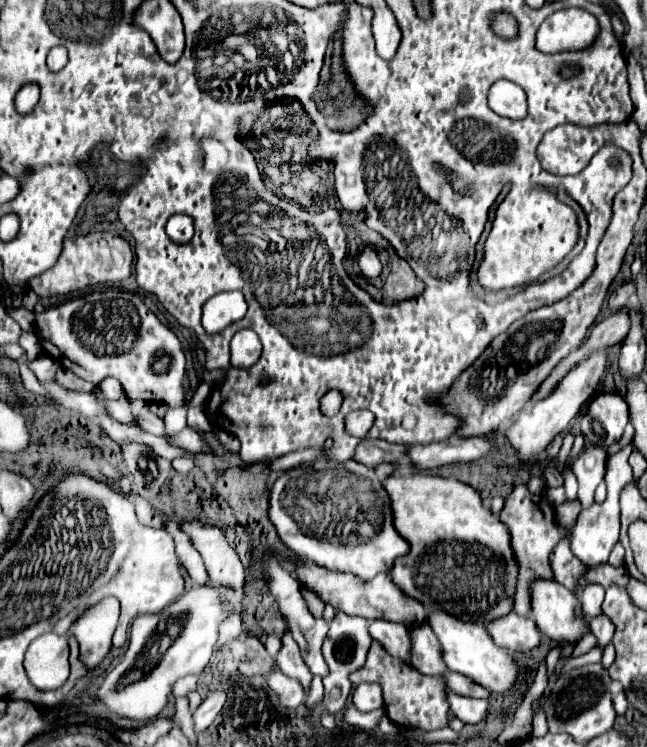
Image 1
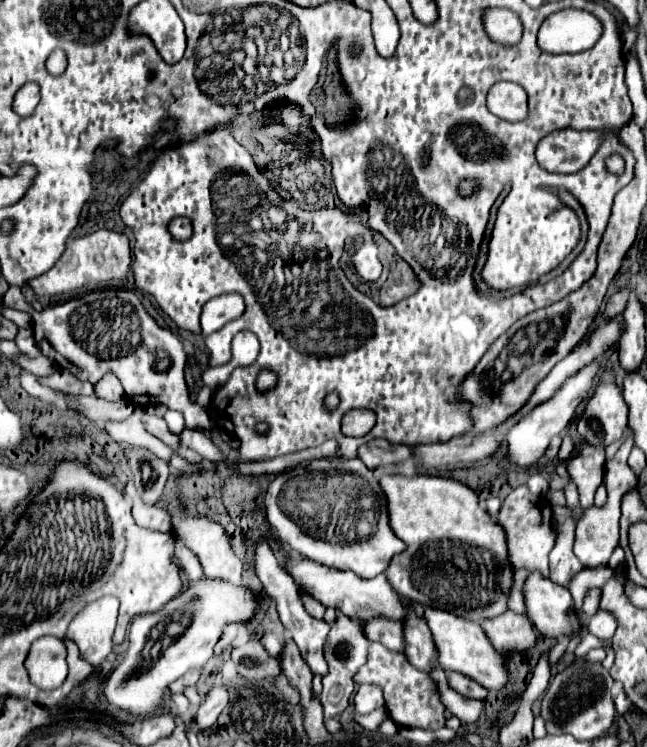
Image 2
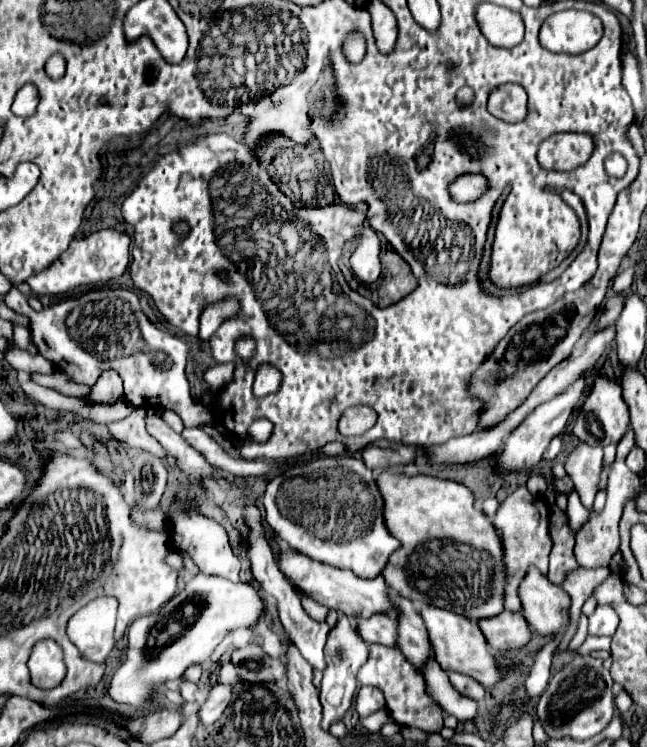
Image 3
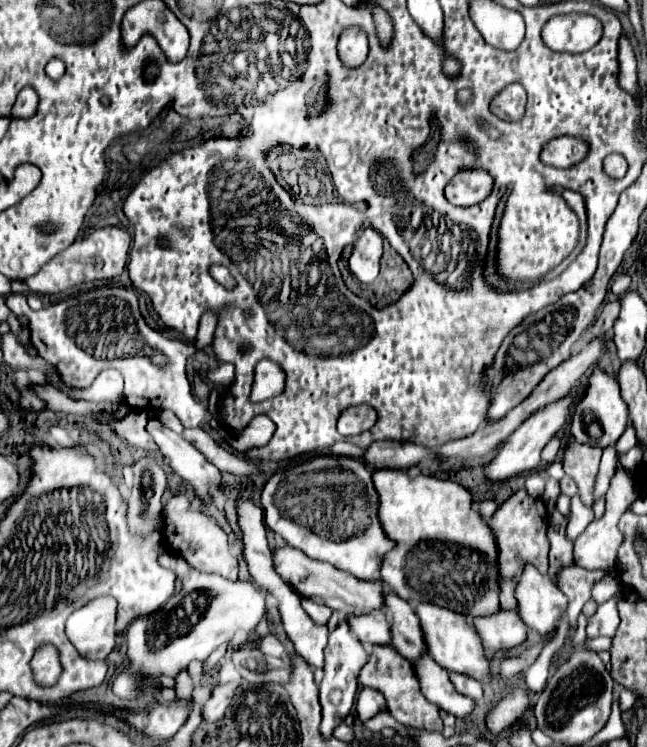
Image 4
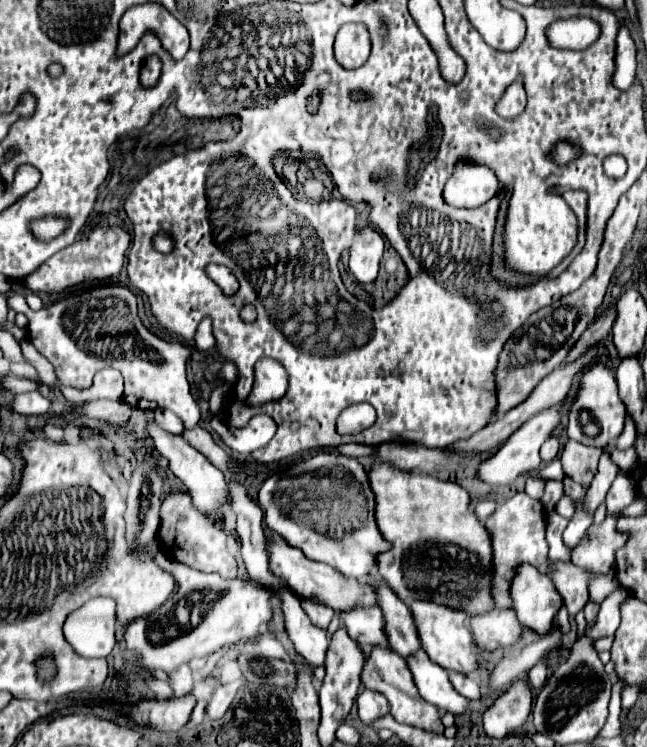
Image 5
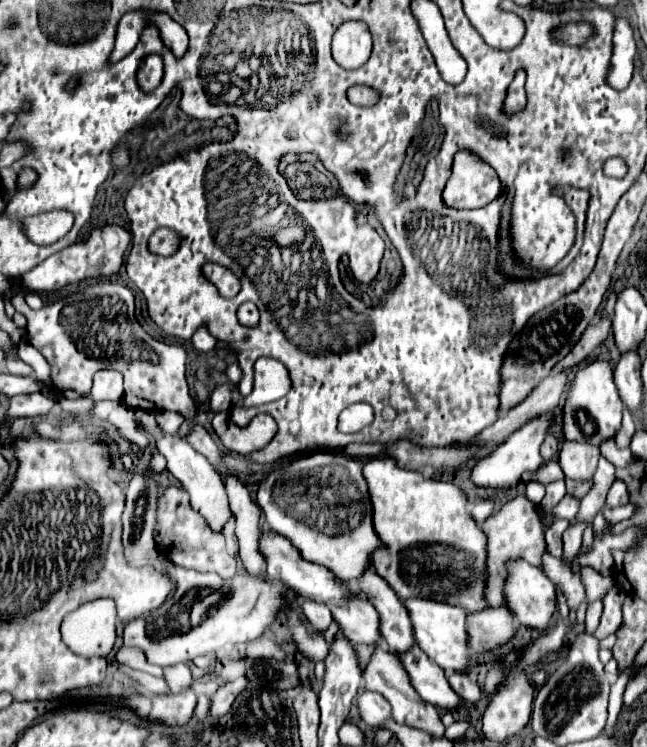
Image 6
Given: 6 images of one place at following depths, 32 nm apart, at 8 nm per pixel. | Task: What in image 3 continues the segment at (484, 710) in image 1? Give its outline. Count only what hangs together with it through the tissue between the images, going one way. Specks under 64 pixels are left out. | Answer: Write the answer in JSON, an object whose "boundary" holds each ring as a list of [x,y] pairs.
{"boundary":[[[430,660],[426,664],[422,674],[428,684],[428,694],[444,708],[444,712],[456,716],[460,722],[468,722],[468,720],[476,718],[476,714],[478,714],[476,700],[458,694],[450,684],[448,674],[434,660]]]}

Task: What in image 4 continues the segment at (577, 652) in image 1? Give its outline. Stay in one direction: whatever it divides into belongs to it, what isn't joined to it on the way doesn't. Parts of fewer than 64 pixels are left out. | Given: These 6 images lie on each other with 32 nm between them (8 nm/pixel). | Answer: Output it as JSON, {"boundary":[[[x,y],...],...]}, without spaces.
{"boundary":[[[586,638],[586,650],[592,652],[602,652],[602,650],[610,650],[610,638]]]}

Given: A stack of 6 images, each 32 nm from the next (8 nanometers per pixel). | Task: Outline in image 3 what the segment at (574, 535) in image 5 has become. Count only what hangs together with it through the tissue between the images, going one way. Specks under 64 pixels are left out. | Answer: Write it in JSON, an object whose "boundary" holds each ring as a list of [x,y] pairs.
{"boundary":[[[572,490],[568,494],[568,518],[570,518],[570,526],[574,532],[588,520],[588,514],[590,514],[590,510],[582,506],[578,494]]]}

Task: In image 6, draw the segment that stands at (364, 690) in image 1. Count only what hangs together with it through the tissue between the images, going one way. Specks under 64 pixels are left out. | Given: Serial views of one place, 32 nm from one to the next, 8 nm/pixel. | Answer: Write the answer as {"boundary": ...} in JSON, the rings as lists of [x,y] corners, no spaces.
{"boundary":[[[362,692],[358,696],[358,710],[362,720],[372,726],[378,728],[386,718],[390,718],[390,704],[388,700],[384,700],[384,696],[376,694],[376,692]]]}

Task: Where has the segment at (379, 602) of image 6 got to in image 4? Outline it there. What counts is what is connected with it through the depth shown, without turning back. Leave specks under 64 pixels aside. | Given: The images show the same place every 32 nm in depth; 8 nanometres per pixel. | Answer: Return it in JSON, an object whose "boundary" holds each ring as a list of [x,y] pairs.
{"boundary":[[[386,592],[386,610],[392,610],[392,646],[410,662],[416,662],[424,652],[424,632],[416,616],[416,608],[394,592]]]}

